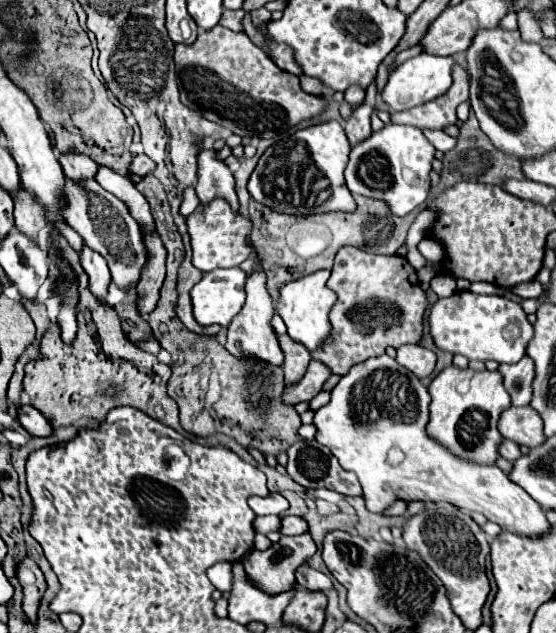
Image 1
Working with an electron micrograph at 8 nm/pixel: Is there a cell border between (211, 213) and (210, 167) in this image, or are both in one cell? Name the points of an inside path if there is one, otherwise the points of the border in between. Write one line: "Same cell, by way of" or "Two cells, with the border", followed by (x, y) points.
Two cells, with the border (204, 205), (209, 204), (212, 200), (215, 200), (216, 198), (225, 198), (230, 203), (230, 206), (235, 211), (238, 211)

